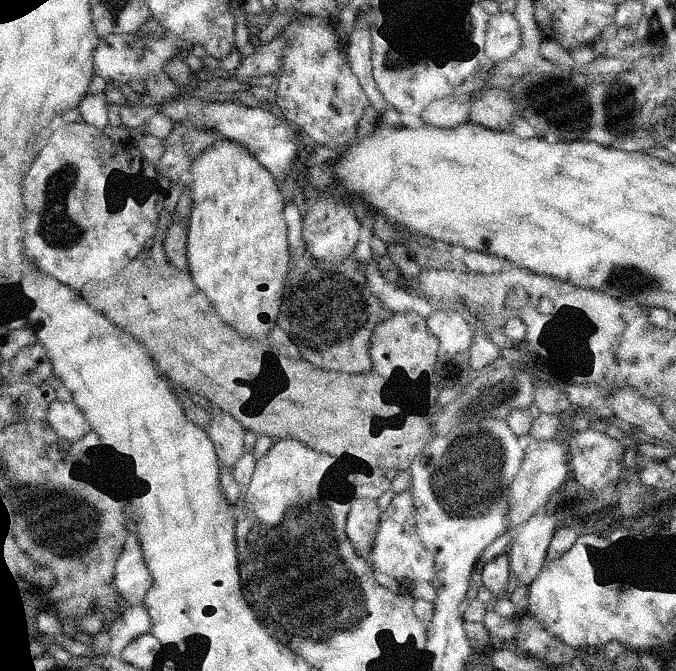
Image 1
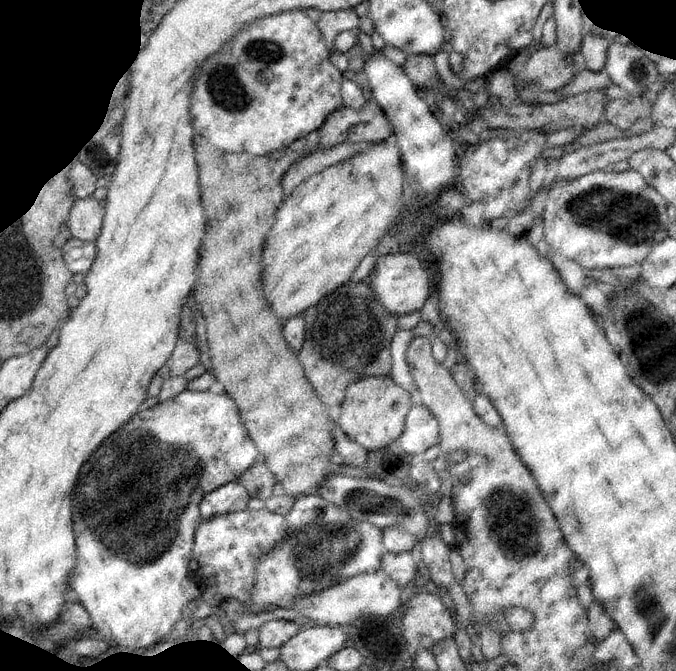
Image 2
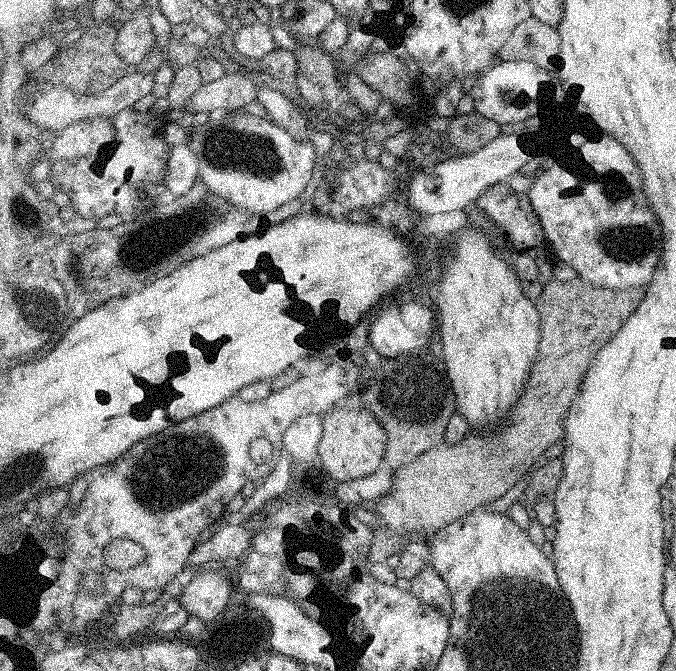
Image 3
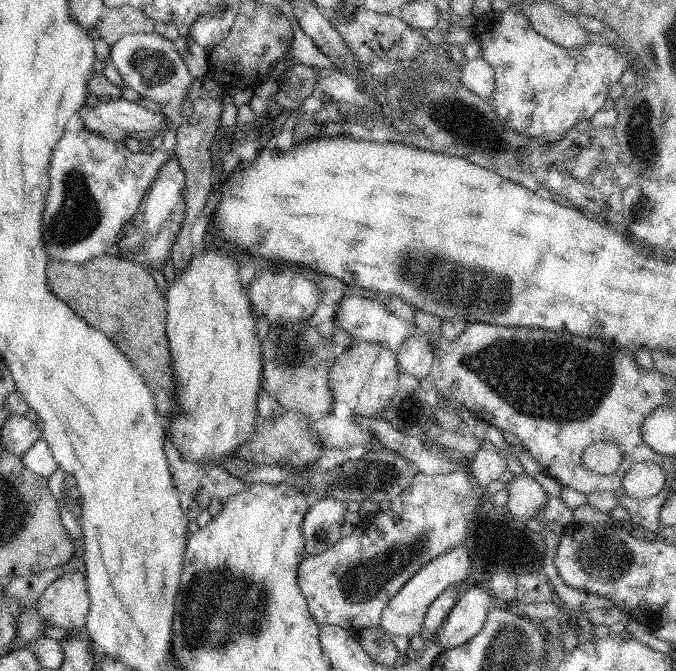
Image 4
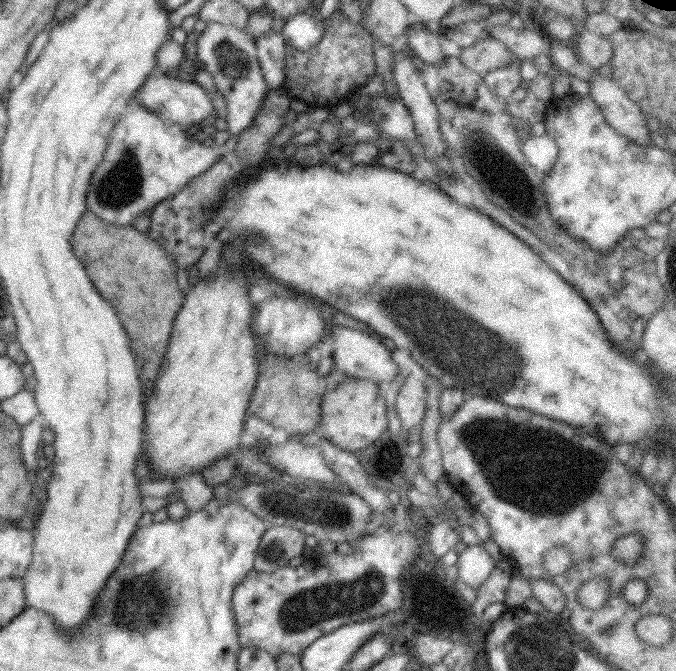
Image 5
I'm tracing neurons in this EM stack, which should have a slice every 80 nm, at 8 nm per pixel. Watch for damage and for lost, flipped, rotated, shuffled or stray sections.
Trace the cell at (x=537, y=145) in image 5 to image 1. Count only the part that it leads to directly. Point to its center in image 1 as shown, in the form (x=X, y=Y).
(x=503, y=34)

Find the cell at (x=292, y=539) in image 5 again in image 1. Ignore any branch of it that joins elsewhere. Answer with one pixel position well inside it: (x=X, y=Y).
(x=365, y=514)

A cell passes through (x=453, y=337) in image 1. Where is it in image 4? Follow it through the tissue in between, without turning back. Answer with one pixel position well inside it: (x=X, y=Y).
(x=416, y=355)

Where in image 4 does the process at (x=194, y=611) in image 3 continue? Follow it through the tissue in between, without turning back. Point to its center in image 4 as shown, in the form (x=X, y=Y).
(x=526, y=498)

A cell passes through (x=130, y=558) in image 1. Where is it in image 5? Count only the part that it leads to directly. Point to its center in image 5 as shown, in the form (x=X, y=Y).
(x=0, y=555)

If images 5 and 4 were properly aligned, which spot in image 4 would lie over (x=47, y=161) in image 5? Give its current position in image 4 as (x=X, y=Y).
(x=0, y=213)

